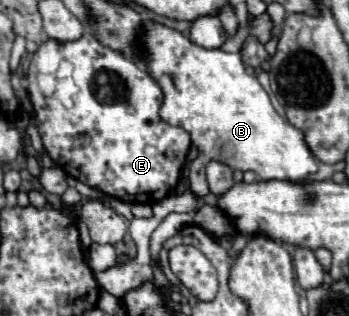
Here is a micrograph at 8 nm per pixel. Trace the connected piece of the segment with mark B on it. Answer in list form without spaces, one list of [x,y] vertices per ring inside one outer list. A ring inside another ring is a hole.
[[[154,21],[144,23],[144,49],[148,49],[148,61],[144,61],[148,73],[162,87],[164,93],[160,119],[164,119],[170,125],[178,125],[186,129],[192,137],[192,143],[198,149],[198,157],[188,165],[190,189],[196,195],[204,197],[210,192],[204,183],[204,167],[208,161],[220,161],[240,171],[254,171],[260,175],[262,181],[270,181],[270,179],[306,181],[308,175],[318,169],[318,161],[306,147],[302,131],[292,127],[274,111],[268,93],[258,83],[258,79],[246,71],[240,53],[226,53],[222,49],[198,47],[180,31]]]

